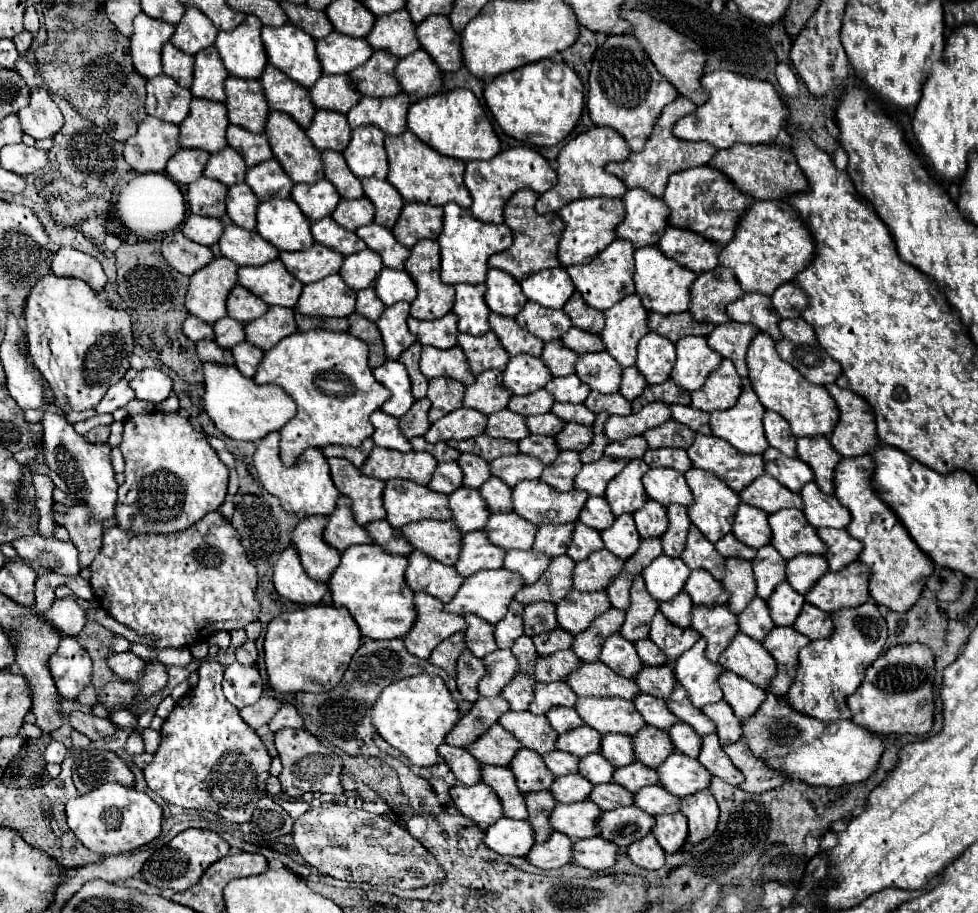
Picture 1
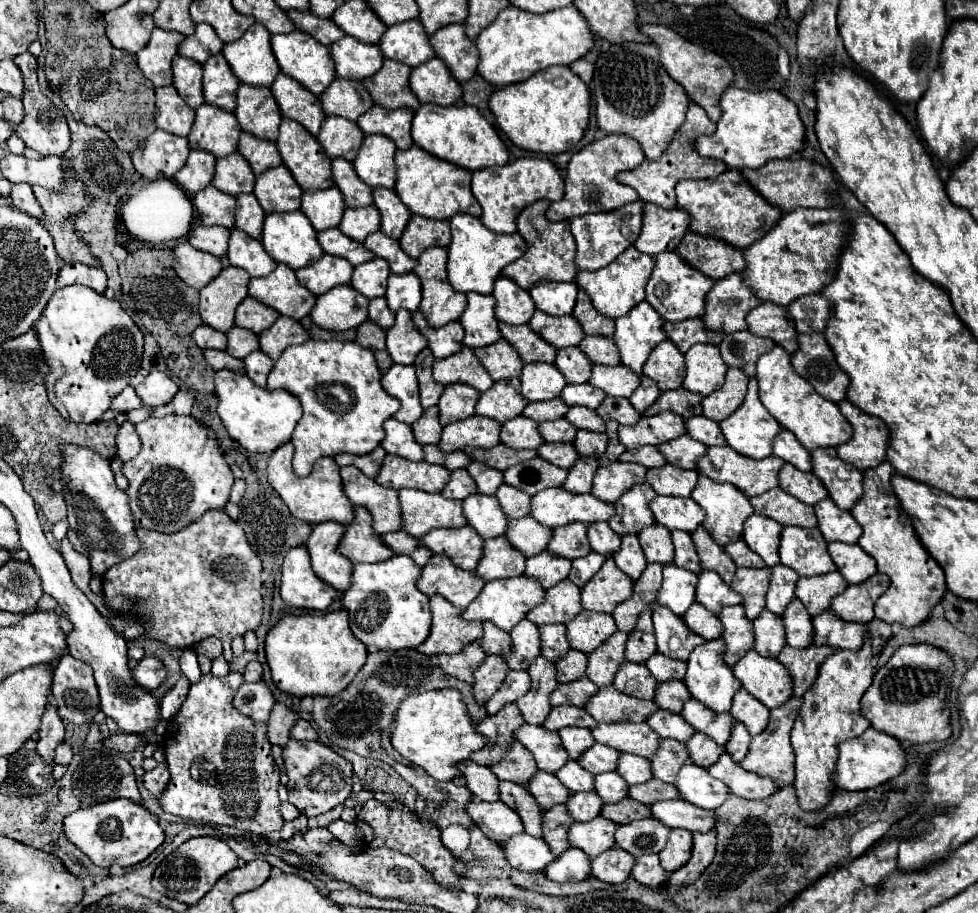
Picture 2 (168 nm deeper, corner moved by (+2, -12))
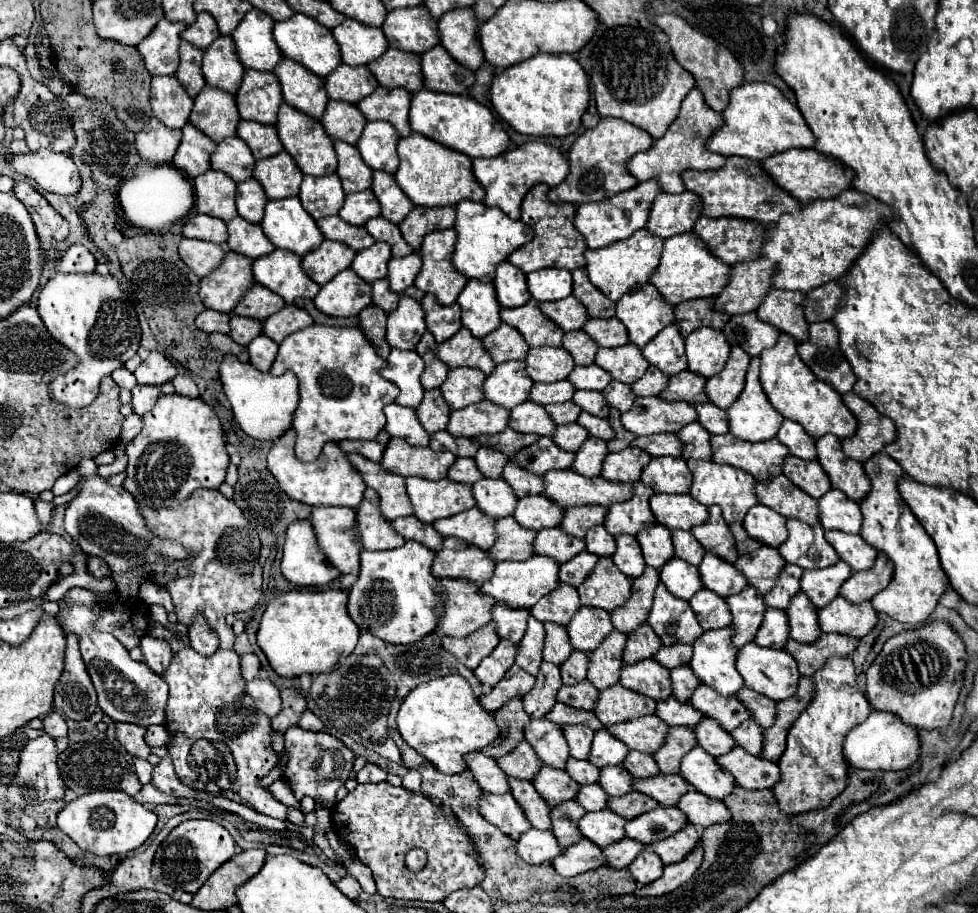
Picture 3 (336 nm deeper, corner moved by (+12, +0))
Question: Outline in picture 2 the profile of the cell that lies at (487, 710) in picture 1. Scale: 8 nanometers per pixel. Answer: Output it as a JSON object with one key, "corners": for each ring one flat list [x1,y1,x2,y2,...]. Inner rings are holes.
{"corners":[[506,704,498,714,486,716,478,726,478,734,486,738,486,746,474,754,470,754,470,760,482,766,492,766,502,760,508,746,514,742,512,732,524,724,522,714,518,712,516,704]]}

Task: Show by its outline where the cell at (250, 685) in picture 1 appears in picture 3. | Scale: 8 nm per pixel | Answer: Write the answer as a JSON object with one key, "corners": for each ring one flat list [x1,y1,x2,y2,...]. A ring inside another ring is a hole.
{"corners":[[256,678,256,680,248,682,246,692,254,698,256,708,260,708,270,718,274,718,280,712,280,708,282,708,280,692,268,678]]}

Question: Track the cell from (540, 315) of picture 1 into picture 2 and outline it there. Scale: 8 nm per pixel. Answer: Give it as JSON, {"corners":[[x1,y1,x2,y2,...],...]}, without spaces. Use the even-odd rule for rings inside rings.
{"corners":[[536,310,534,316,530,318,528,326,534,332,538,332,538,336,542,336,554,348,578,346,580,340,584,338,584,330,580,328,580,324,576,322,574,316,556,318,556,316,550,316,550,314]]}

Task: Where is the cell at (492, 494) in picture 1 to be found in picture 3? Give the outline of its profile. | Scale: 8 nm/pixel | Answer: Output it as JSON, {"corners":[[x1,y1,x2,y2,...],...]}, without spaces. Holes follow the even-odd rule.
{"corners":[[508,462,504,468,504,480,514,488,518,498,530,496,530,494,542,494,544,492,544,480,542,476,532,476,530,472,524,472,518,464]]}

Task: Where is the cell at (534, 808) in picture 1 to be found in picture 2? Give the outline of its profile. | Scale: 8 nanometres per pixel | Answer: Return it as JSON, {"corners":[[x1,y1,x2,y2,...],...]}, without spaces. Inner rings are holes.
{"corners":[[554,806,542,814,542,838,550,846,554,856,560,856,566,848,570,848,566,840,566,832,574,820,570,818,566,806]]}

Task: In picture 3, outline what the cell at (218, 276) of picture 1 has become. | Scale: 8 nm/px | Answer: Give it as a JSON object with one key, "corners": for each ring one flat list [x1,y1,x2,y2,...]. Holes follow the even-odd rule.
{"corners":[[228,252,220,268,200,282,200,298,204,306,218,312,232,312,248,288,252,288,256,282,252,274,252,262,254,260,246,256]]}

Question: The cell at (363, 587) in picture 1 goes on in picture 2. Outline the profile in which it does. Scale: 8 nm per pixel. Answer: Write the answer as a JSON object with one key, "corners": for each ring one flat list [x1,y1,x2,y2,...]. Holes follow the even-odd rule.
{"corners":[[392,556,376,564,354,564,352,584,342,592,342,606,350,614,352,634,366,646,380,650,416,648,430,632,428,596,416,588,420,566,410,556]]}

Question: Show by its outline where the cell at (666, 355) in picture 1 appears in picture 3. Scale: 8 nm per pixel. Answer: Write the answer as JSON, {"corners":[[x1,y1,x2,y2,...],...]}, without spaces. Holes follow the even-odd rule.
{"corners":[[670,324,658,332,658,336,644,346,642,354,652,366,668,376,674,376,688,368,684,356,684,338,680,336,680,328,676,328,676,324]]}

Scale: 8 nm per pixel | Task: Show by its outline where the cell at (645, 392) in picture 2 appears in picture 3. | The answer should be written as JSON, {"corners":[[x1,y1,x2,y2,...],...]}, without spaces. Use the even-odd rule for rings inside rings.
{"corners":[[650,366,646,370,646,374,632,384,632,392,636,396,658,396,666,386,668,386,668,376,664,376,664,372,660,372,658,368]]}

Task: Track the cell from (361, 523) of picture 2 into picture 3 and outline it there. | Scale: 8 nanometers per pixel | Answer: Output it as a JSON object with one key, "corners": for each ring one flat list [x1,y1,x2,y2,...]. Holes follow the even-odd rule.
{"corners":[[366,488,362,504,356,508,358,524,354,532,358,534,366,550,392,550,404,546,406,540,394,532,392,524,384,520,380,512,380,496,372,488]]}

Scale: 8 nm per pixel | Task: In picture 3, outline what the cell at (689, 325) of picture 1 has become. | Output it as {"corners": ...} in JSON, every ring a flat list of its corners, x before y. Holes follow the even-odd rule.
{"corners":[[710,296,710,298,690,300,690,302,678,304,674,308,676,324,680,326,680,332,682,332,684,338,690,332,694,332,696,328,702,328,702,326,712,326,712,328,718,328,718,330,724,328,724,324,730,320,730,316,716,312,712,308,714,302,716,302,716,296]]}

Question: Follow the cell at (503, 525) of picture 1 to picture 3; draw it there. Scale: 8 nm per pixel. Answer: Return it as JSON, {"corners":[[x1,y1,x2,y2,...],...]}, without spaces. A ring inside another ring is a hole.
{"corners":[[542,494,520,498,514,512,514,518,518,520,518,524,532,530,558,526,560,516,564,516,564,510,556,508,556,504,552,504,552,500,548,500]]}

